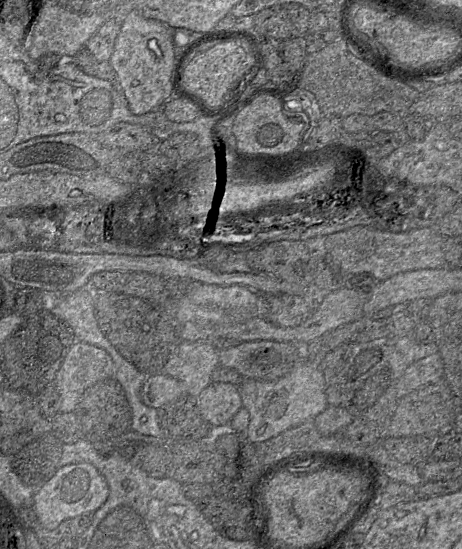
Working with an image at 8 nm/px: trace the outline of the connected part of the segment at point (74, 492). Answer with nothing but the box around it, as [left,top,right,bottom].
[32,463,107,530]

